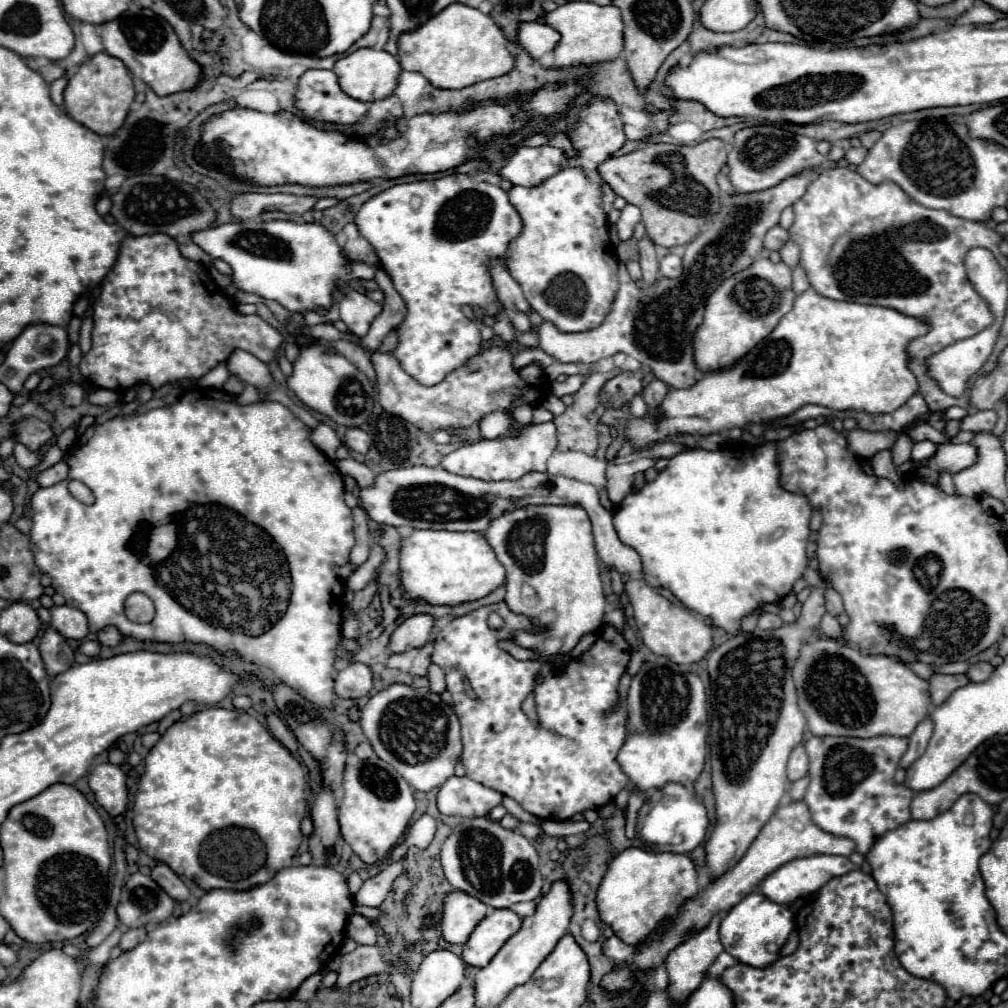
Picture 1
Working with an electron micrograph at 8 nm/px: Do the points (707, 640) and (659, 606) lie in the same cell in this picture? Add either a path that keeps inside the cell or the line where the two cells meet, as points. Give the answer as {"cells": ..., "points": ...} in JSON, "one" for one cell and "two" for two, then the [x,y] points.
{"cells":"one","points":[[681,628]]}

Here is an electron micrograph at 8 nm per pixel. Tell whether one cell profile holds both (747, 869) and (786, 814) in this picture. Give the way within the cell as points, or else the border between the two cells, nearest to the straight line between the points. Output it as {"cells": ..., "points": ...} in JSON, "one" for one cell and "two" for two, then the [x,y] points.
{"cells":"one","points":[[756,858],[780,840]]}

